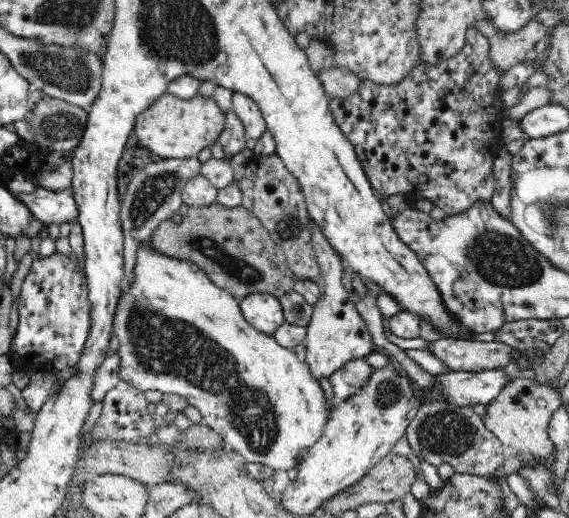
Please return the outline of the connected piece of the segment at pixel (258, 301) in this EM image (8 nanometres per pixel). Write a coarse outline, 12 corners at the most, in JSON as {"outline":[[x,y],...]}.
{"outline":[[268,292],[238,301],[248,323],[269,337],[286,322]]}

